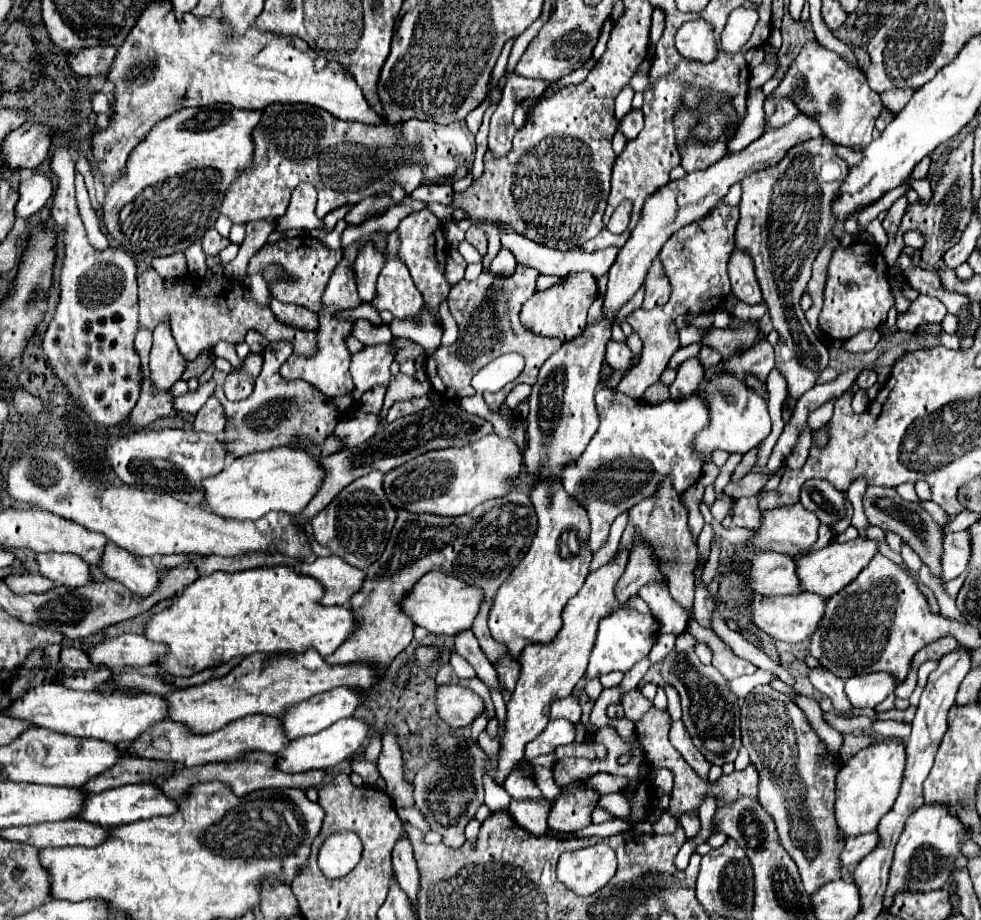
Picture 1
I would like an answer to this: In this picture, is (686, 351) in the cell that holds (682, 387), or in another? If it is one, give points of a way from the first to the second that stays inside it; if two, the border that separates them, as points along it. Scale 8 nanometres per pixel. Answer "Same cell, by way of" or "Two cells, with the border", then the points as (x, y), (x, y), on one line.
Two cells, with the border (676, 369), (687, 358), (692, 358), (694, 355), (699, 355)

